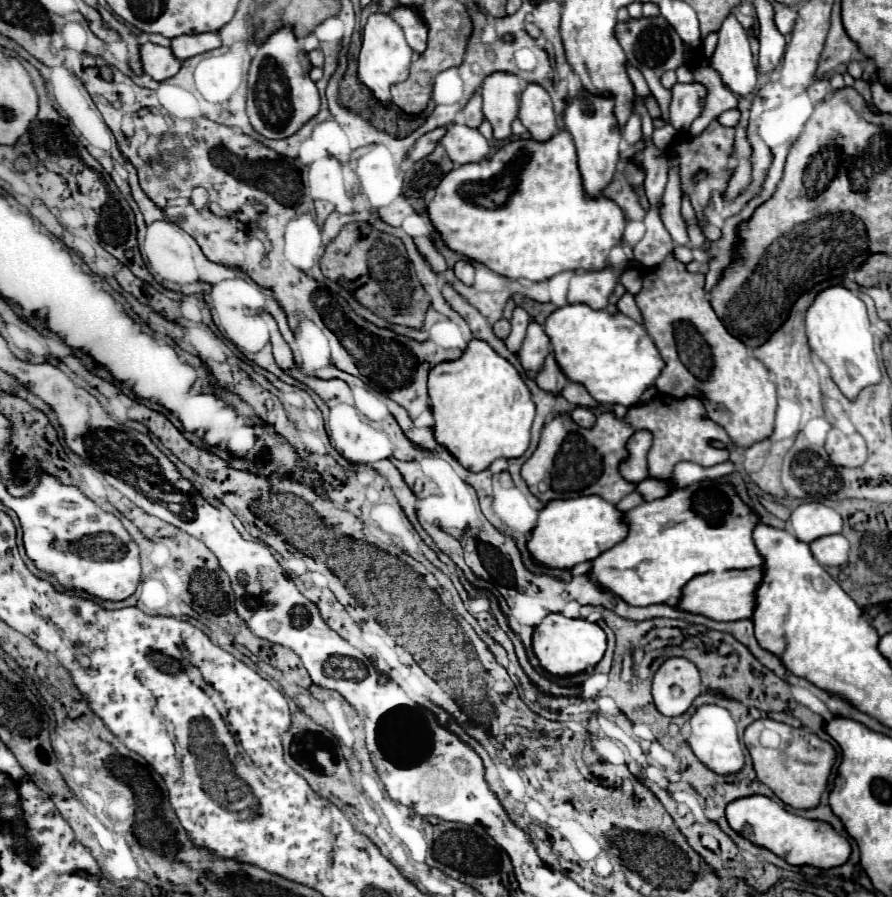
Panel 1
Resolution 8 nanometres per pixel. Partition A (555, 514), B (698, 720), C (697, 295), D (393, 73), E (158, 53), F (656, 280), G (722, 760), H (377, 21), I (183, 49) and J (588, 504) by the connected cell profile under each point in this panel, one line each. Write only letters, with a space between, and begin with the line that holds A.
A J
B G
C F
D H
E
I

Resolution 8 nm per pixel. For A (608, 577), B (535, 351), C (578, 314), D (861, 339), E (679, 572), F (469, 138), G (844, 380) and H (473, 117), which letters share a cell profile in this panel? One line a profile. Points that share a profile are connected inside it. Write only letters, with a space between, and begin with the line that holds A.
A E
B
C
D G
F
H

